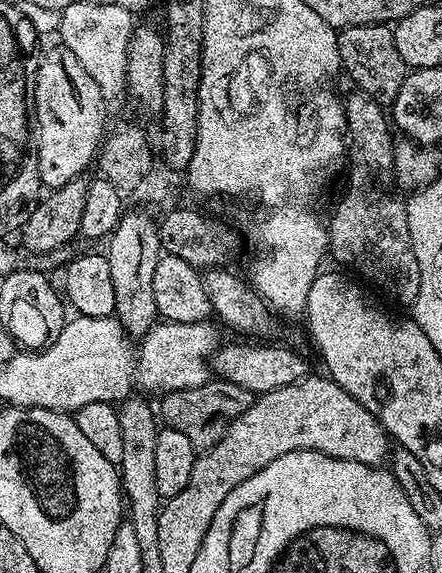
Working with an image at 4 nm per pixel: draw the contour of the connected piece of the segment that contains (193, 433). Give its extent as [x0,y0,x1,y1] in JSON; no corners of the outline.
[161,379,256,451]

